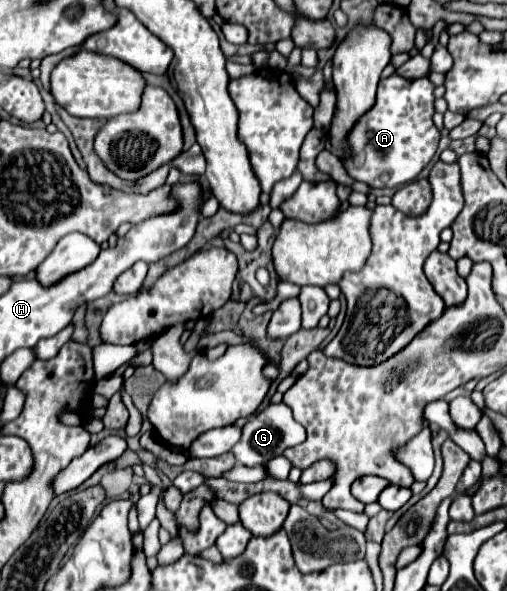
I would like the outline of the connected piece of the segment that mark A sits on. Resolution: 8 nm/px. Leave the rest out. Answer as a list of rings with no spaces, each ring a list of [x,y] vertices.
[[[397,74],[379,82],[377,104],[349,134],[351,156],[343,164],[353,180],[365,182],[371,188],[397,188],[411,182],[429,164],[441,138],[431,120],[435,112],[433,88],[429,78],[405,80]]]

